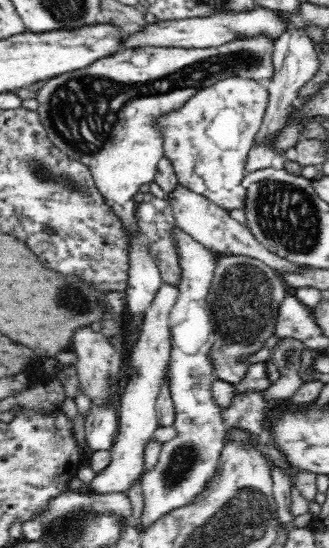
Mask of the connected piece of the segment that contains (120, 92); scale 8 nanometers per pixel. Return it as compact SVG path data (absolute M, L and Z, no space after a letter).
M251 37L233 43L225 43L221 47L205 47L205 49L183 49L181 47L145 46L121 49L111 57L103 57L85 69L77 69L73 73L63 73L43 82L36 91L38 101L36 109L39 123L44 127L51 143L62 151L71 161L86 165L93 176L105 205L111 207L111 213L119 218L125 236L127 236L127 285L125 292L125 311L119 317L121 330L127 337L129 352L140 341L143 319L151 305L159 286L162 285L161 273L150 246L136 222L135 195L143 185L154 181L158 161L164 157L163 140L154 125L154 119L172 109L182 106L192 95L207 89L216 81L226 77L243 77L262 82L271 79L274 65L272 55L267 52L269 43L275 41L270 37Z

